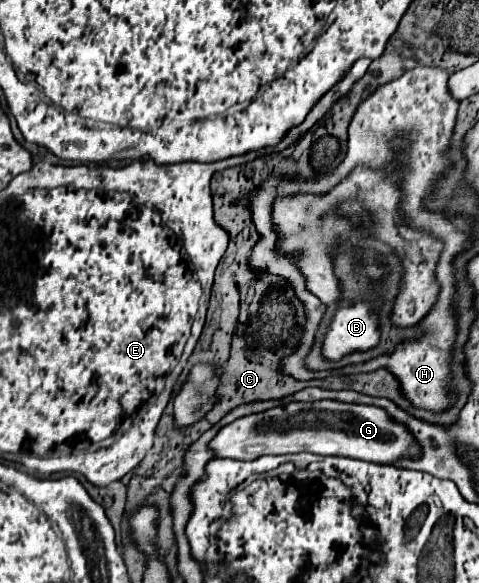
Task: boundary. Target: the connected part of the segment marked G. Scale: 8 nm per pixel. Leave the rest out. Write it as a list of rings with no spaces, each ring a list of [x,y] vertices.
[[[315,401],[289,403],[265,413],[241,417],[217,433],[217,437],[211,441],[211,449],[217,453],[217,457],[241,461],[253,461],[263,455],[309,451],[317,455],[341,455],[369,463],[395,463],[403,453],[413,449],[413,435],[405,429],[405,425],[389,419],[389,415],[379,407]]]

